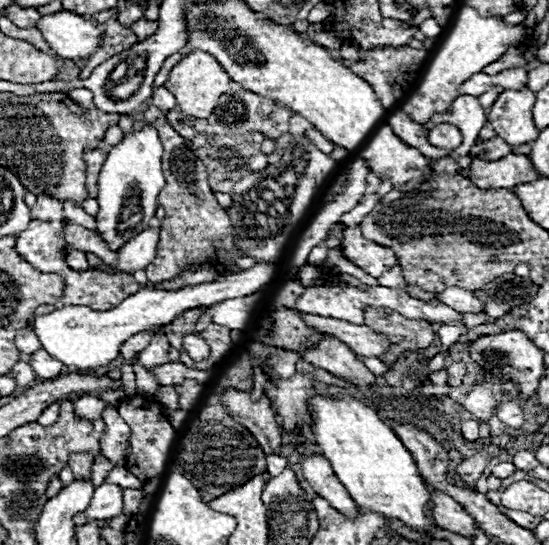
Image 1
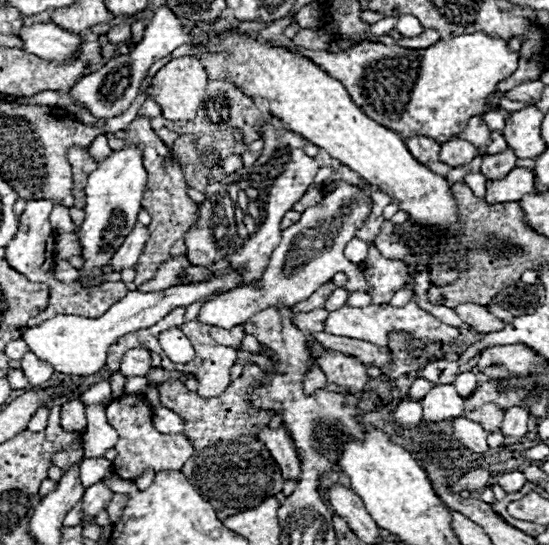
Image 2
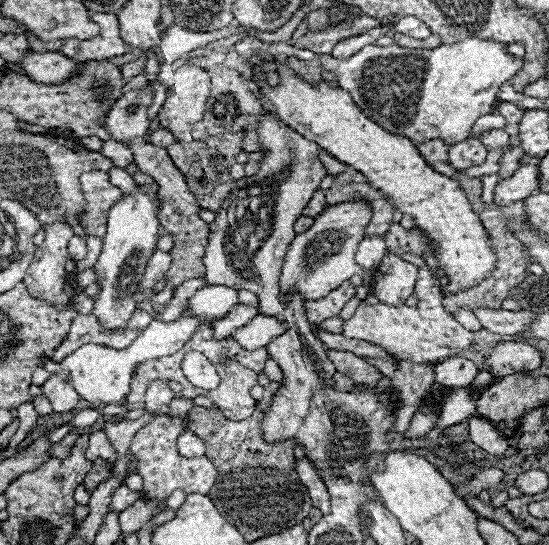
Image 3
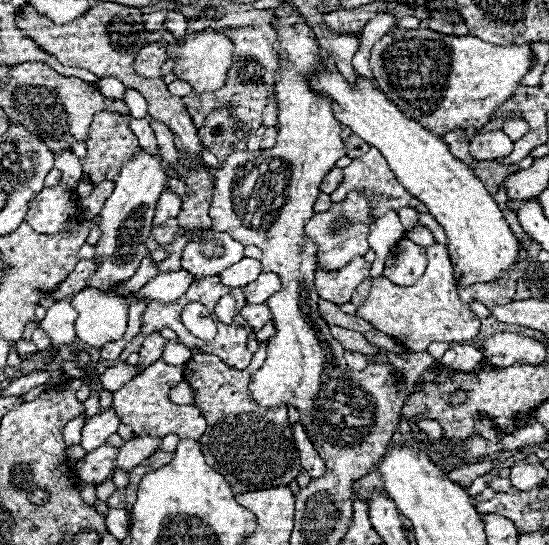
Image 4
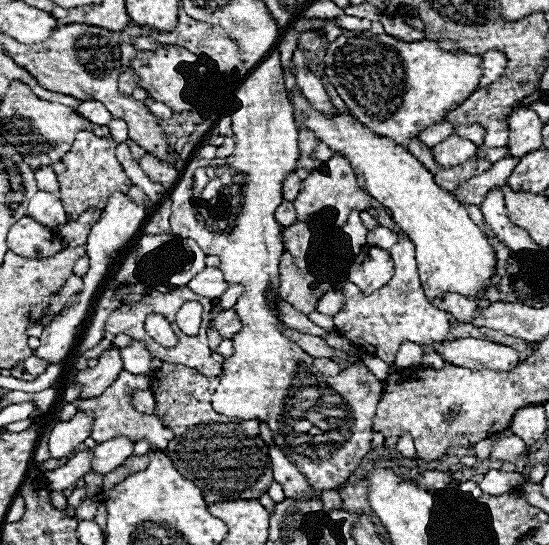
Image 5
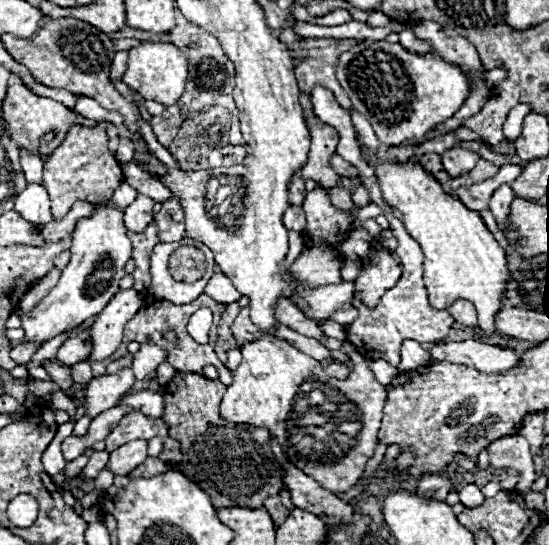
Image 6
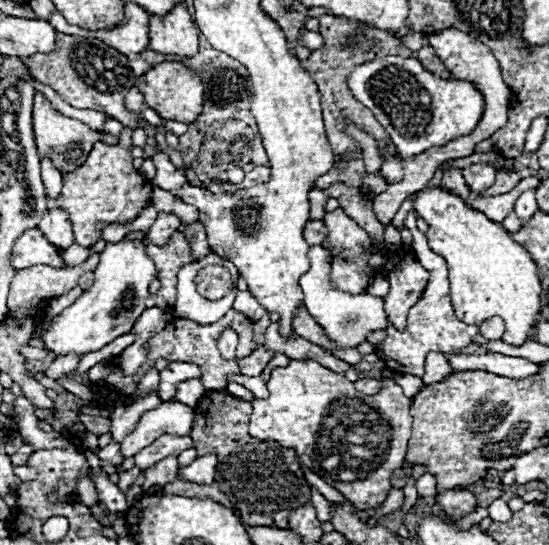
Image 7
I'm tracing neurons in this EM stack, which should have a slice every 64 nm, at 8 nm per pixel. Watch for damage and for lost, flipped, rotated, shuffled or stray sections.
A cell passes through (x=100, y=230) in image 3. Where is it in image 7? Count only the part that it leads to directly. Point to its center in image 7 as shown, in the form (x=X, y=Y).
(x=107, y=190)

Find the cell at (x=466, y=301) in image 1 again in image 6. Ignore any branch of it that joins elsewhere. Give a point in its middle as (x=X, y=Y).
(x=519, y=323)

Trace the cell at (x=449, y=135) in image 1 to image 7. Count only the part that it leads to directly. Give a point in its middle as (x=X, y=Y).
(x=479, y=177)

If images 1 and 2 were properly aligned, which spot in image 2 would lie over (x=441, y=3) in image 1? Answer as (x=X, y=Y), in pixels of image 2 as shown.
(x=418, y=0)

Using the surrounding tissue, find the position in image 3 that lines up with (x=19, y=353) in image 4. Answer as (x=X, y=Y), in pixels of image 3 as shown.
(x=22, y=417)

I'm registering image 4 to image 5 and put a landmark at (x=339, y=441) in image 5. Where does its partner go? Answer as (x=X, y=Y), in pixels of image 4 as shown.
(x=366, y=435)

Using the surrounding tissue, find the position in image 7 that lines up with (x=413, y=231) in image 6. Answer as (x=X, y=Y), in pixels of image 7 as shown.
(x=437, y=244)

